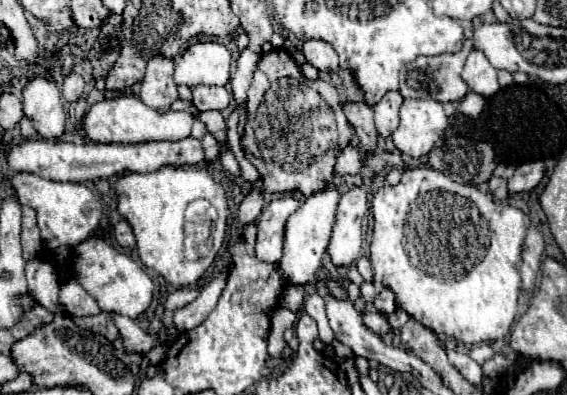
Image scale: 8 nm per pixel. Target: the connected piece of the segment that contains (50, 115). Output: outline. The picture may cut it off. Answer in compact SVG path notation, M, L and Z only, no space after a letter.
M39 75L23 91L23 111L35 121L35 129L45 139L59 139L65 129L61 93L51 75Z

